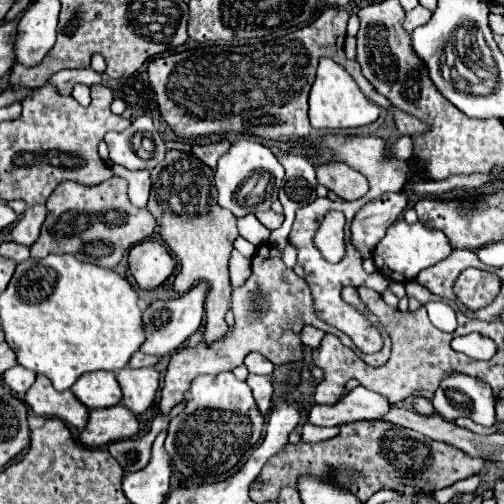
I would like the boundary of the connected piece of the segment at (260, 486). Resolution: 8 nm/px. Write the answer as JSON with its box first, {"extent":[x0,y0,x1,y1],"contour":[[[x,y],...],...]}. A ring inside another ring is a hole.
{"extent":[250,421,484,503],"contour":[[[356,421],[340,427],[340,435],[320,443],[288,443],[284,451],[268,459],[262,473],[250,487],[250,499],[256,503],[274,501],[284,485],[296,487],[300,475],[316,475],[344,485],[360,497],[360,501],[370,499],[380,489],[400,489],[402,485],[412,485],[420,489],[444,489],[460,479],[468,479],[482,469],[484,461],[466,455],[464,451],[428,439],[412,429],[396,427],[382,421]]]}

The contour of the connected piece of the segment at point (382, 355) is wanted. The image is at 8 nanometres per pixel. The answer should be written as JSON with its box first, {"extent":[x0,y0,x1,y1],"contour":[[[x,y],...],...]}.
{"extent":[360,332,391,367],"contour":[[[382,332],[382,336],[384,345],[380,353],[374,353],[374,355],[364,355],[364,353],[362,353],[362,355],[360,355],[360,357],[362,357],[368,365],[372,365],[372,367],[380,367],[380,365],[384,365],[391,354],[391,339],[386,332]]]}

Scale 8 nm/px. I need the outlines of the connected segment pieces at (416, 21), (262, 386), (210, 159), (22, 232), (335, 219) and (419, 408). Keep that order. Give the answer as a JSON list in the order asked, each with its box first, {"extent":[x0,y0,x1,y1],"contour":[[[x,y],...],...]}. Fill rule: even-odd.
[{"extent":[404,5,432,33],"contour":[[[422,5],[414,7],[412,11],[408,11],[408,13],[406,13],[406,19],[404,19],[404,29],[406,29],[408,33],[412,33],[416,27],[420,27],[420,25],[428,23],[430,15],[432,15],[432,11],[428,11],[426,7],[422,7]]]},{"extent":[246,375,274,413],"contour":[[[248,375],[246,383],[250,385],[254,399],[258,403],[260,413],[268,413],[270,405],[272,405],[272,393],[274,393],[274,385],[272,385],[272,377],[264,377],[264,375]]]},{"extent":[166,141,230,167],"contour":[[[168,141],[166,149],[180,149],[186,153],[194,153],[196,157],[200,157],[208,167],[216,167],[216,161],[220,159],[220,155],[224,155],[230,147],[230,141],[218,141],[218,143],[208,143],[208,145],[192,145],[192,143],[182,143],[182,141]]]},{"extent":[12,205,46,247],"contour":[[[46,205],[26,207],[26,211],[20,215],[16,227],[12,229],[12,239],[20,245],[30,247],[38,239],[44,219],[46,219]]]},{"extent":[314,211,344,263],"contour":[[[330,211],[314,237],[314,245],[320,249],[326,261],[338,263],[344,255],[344,215],[340,211]]]},{"extent":[412,397,434,415],"contour":[[[414,397],[412,399],[412,407],[416,413],[420,415],[432,415],[434,413],[434,407],[432,407],[432,401],[424,399],[424,397]]]}]

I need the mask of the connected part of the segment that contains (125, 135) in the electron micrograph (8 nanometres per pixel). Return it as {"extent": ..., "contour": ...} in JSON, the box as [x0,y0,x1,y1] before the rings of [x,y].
{"extent":[104,127,164,169],"contour":[[[132,127],[126,129],[126,131],[110,131],[110,133],[106,133],[104,141],[106,141],[108,149],[110,149],[110,159],[112,159],[116,165],[122,165],[122,167],[126,167],[126,169],[154,169],[156,163],[162,161],[164,155],[156,153],[156,157],[152,157],[150,161],[140,159],[140,157],[132,151],[132,147],[130,147],[132,135],[134,135]]]}

